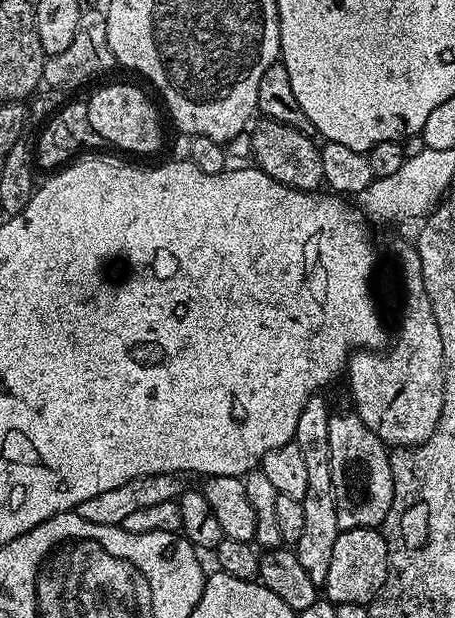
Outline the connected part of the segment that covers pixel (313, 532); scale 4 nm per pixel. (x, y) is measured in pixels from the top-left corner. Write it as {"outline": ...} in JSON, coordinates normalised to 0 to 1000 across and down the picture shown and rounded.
{"outline":[[[695,638],[670,650],[670,663],[653,675],[653,696],[644,717],[662,722],[662,736],[670,746],[679,772],[679,788],[670,793],[666,817],[670,819],[670,853],[662,871],[644,882],[653,909],[679,929],[695,948],[714,942],[714,929],[723,929],[723,909],[732,903],[732,877],[741,877],[747,864],[741,845],[741,812],[732,806],[732,748],[723,741],[723,683],[732,662]]]}

